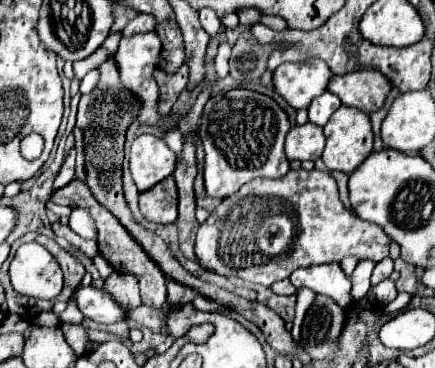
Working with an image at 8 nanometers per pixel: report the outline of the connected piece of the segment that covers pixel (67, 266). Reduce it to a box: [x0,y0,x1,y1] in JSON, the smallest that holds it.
[35,233,85,301]

